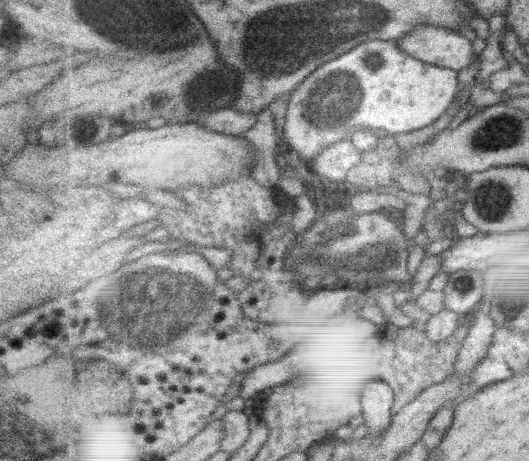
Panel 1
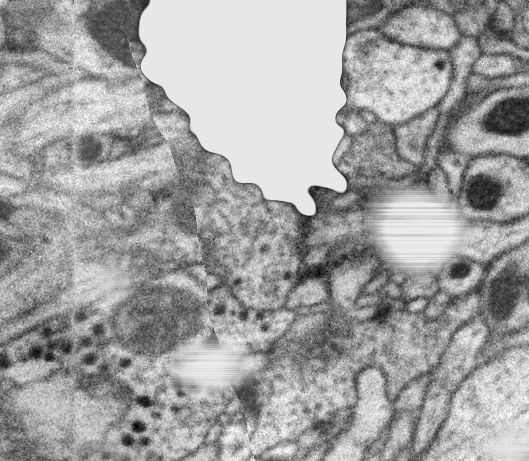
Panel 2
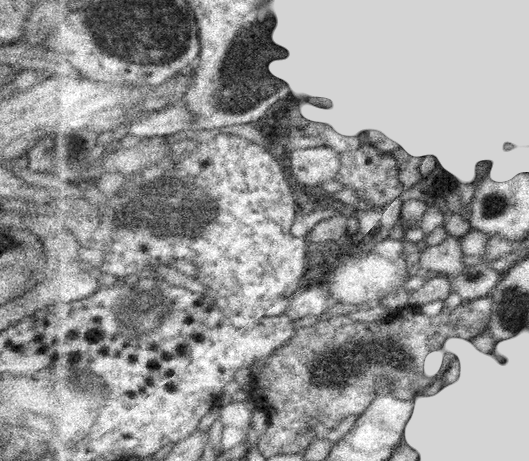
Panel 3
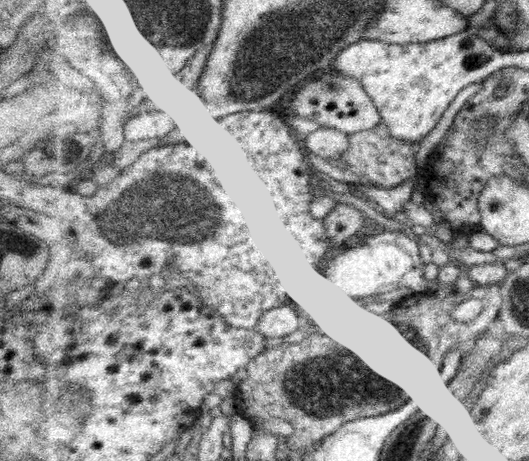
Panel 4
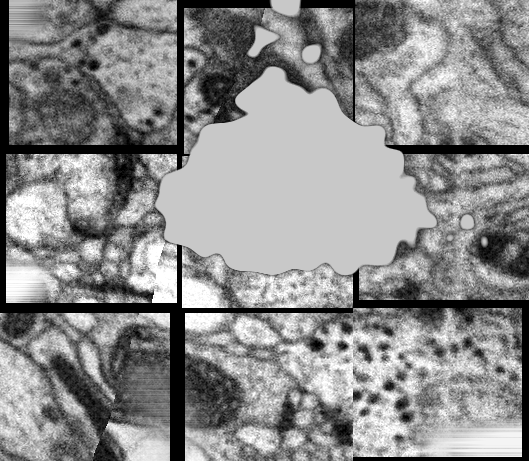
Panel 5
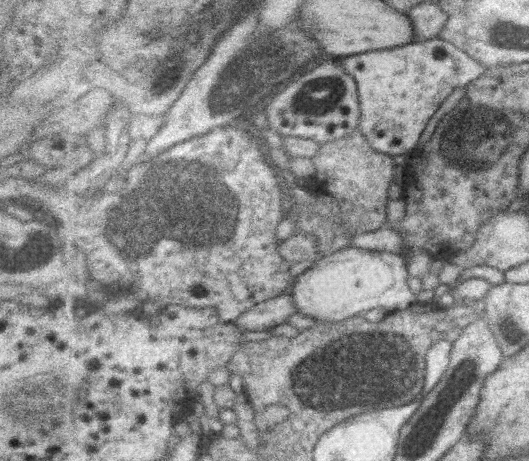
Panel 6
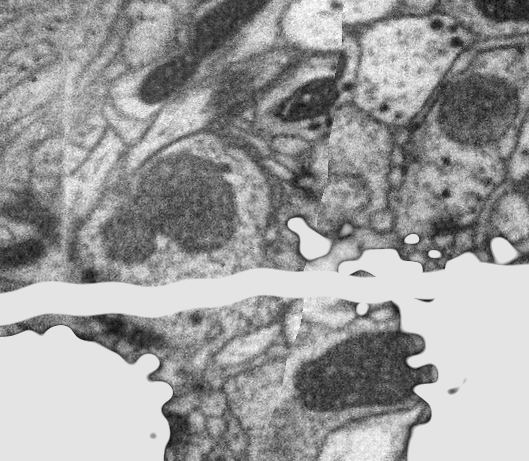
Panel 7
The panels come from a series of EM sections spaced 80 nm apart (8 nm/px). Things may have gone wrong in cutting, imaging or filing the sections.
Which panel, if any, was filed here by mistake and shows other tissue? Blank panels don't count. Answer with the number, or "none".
none

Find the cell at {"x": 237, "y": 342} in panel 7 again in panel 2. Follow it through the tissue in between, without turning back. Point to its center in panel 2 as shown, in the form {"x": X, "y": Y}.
{"x": 314, "y": 291}

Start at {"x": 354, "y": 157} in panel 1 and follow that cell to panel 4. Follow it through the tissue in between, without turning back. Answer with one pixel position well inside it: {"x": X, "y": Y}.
{"x": 329, "y": 143}

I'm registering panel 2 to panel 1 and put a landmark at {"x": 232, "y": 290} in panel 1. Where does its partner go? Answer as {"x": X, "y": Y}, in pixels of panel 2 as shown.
{"x": 227, "y": 276}

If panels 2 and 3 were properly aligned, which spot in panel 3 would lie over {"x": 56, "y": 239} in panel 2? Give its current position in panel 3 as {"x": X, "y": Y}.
{"x": 43, "y": 232}

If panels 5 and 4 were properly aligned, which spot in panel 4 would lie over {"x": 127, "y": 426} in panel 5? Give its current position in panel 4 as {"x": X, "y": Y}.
{"x": 377, "y": 420}

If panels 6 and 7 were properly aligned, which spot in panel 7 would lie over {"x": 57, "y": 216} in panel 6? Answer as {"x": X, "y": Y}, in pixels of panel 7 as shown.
{"x": 53, "y": 215}

